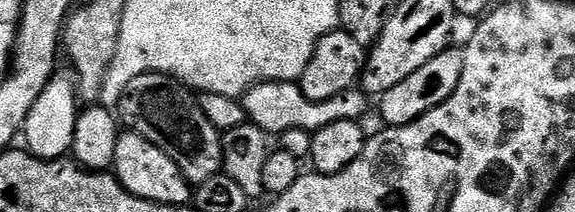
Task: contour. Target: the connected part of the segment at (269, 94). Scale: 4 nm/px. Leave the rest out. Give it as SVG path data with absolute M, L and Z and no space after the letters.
M261 81L259 84L251 86L243 94L241 100L250 124L261 127L268 135L278 135L294 129L304 129L312 134L321 127L329 127L329 123L359 121L362 113L367 109L369 97L362 88L356 87L341 95L333 95L333 99L314 101L305 99L298 84L290 81Z

